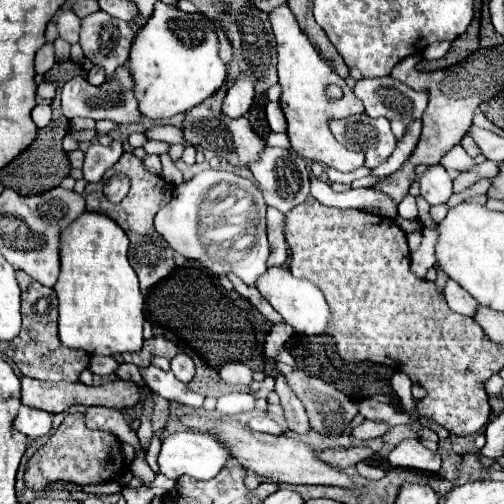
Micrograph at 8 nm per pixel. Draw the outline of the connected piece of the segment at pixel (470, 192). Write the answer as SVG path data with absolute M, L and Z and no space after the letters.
M480 179L480 181L476 181L470 189L462 191L462 193L458 193L458 195L452 195L450 201L448 201L448 205L458 205L458 203L462 203L462 201L468 201L470 197L486 195L486 193L488 193L488 187L490 187L490 179Z

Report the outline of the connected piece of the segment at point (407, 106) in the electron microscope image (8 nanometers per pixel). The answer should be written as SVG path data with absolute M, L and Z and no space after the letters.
M392 77L362 79L354 87L354 95L364 103L370 117L398 119L404 125L422 119L428 97L422 91L414 91Z

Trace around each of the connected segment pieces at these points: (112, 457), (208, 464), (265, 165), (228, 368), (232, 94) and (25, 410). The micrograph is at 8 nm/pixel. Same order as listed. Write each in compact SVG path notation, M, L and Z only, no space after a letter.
M70 413L56 429L56 433L30 457L26 465L26 487L42 491L52 481L72 481L76 485L118 481L128 471L128 463L122 453L122 443L114 433L88 429L84 413Z
M174 433L168 435L162 441L162 449L158 455L158 465L160 465L160 473L172 479L178 479L182 475L190 475L194 479L212 479L226 463L228 459L232 459L228 447L224 447L224 443L220 443L220 439L216 439L216 435L210 433Z
M266 147L260 161L250 165L250 171L264 193L264 201L268 207L274 207L282 213L288 213L292 207L304 203L310 191L310 175L306 169L306 163L300 155L296 155L290 149L278 149L278 147Z
M228 363L220 369L222 381L228 385L250 385L252 383L252 371L242 363Z
M238 75L236 83L228 89L224 103L222 103L222 113L230 119L238 119L248 113L250 105L254 99L254 83L250 75Z
M20 405L18 415L14 417L14 427L20 433L36 439L36 437L42 437L42 435L46 435L50 431L50 427L52 427L52 415L46 413L46 411L36 411L32 407Z

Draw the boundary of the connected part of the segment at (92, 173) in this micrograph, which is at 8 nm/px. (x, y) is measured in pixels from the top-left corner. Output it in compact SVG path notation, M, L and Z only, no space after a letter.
M112 141L108 147L102 147L100 143L92 143L90 149L86 151L86 159L84 159L84 179L86 181L100 181L104 177L104 173L120 159L122 155L122 143L120 141Z

